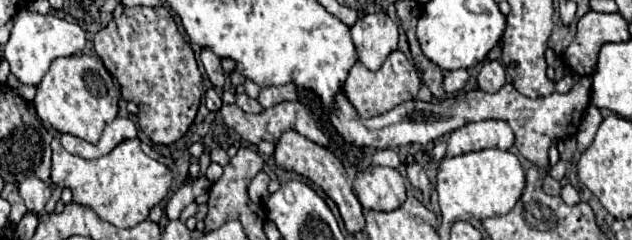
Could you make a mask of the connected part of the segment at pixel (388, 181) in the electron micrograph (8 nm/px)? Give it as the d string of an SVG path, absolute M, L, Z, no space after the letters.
M367 167L363 169L353 191L363 209L395 211L405 203L405 179L393 167Z

